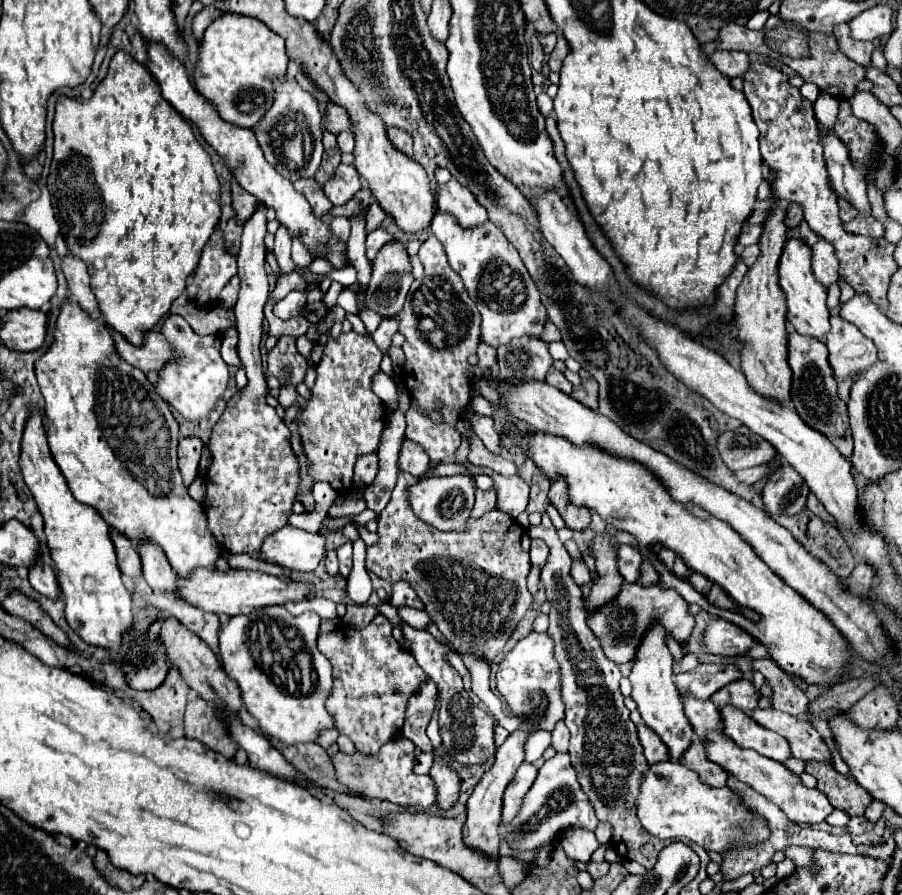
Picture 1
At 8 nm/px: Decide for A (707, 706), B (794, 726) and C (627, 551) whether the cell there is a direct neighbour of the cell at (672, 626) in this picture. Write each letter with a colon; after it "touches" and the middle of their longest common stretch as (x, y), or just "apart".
A: apart
B: apart
C: touches (630, 582)

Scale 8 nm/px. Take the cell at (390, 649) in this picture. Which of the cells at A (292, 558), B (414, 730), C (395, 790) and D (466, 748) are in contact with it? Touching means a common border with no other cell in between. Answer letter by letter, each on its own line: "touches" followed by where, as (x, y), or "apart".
A: apart
B: touches (407, 702)
C: touches (379, 748)
D: touches (418, 663)

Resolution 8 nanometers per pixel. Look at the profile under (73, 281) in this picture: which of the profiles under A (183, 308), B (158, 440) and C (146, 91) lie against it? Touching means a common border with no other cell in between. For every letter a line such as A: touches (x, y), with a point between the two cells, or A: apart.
A: apart
B: touches (84, 309)
C: touches (89, 281)

